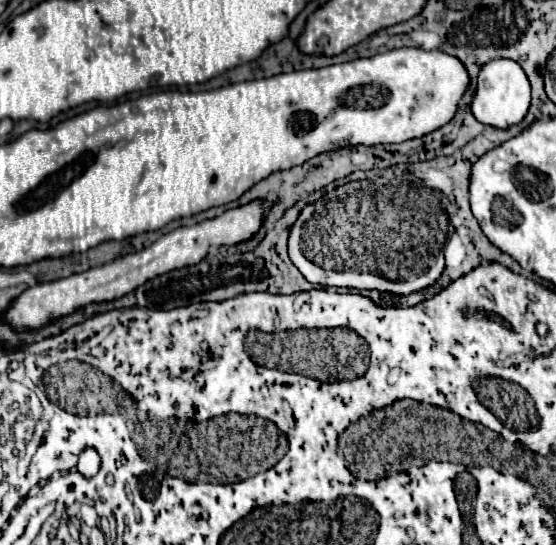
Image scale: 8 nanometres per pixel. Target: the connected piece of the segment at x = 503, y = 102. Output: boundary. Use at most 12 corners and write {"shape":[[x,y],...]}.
{"shape":[[518,62],[482,66],[470,110],[496,128],[518,124],[530,82]]}

